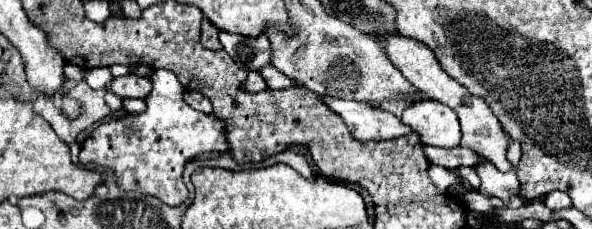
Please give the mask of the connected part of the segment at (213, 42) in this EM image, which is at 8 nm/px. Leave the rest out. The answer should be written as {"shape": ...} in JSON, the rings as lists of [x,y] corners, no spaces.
{"shape":[[[203,19],[203,23],[201,23],[201,43],[203,43],[203,47],[213,49],[213,51],[221,49],[219,29],[209,19]]]}

